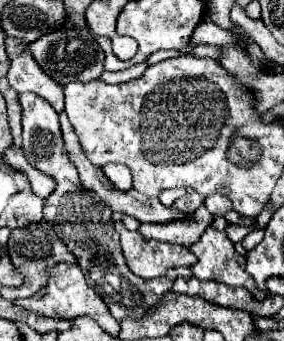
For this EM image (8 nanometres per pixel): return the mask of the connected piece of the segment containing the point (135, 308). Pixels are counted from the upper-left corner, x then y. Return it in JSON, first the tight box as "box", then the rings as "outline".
{"box":[19,92,173,320],"outline":[[[31,92],[21,94],[19,102],[23,106],[23,154],[27,156],[27,162],[31,166],[41,170],[43,174],[49,174],[57,182],[57,188],[45,202],[45,222],[55,228],[59,240],[63,240],[67,250],[77,258],[87,284],[103,298],[117,320],[121,320],[123,316],[143,316],[147,310],[161,302],[165,292],[171,290],[173,280],[167,276],[143,280],[129,270],[121,254],[119,234],[113,228],[111,208],[107,208],[107,204],[103,204],[101,200],[93,200],[91,192],[81,186],[77,168],[65,152],[59,114],[51,108],[51,104],[47,104],[47,100]]]}

